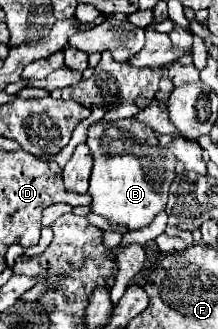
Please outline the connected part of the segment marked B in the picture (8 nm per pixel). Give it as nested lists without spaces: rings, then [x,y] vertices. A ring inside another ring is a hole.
[[[136,119],[94,123],[88,129],[86,145],[94,159],[88,187],[92,213],[104,217],[112,225],[124,225],[128,231],[150,225],[154,217],[166,209],[168,189],[176,179],[178,159],[158,143],[150,127]]]

